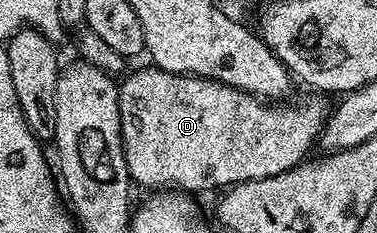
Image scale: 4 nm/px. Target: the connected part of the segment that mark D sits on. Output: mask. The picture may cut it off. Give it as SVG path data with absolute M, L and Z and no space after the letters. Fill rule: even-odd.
M146 68L139 69L136 73L128 72L122 78L119 103L127 170L136 186L148 185L148 190L151 191L174 187L194 194L193 192L199 193L202 189L215 189L218 185L230 187L241 181L256 181L281 175L281 171L289 171L295 165L302 165L308 160L310 153L307 152L316 148L319 134L323 132L329 116L329 105L319 95L311 95L315 97L308 101L299 101L296 105L268 103L254 97L252 93L229 87L208 77L191 77L187 73Z

